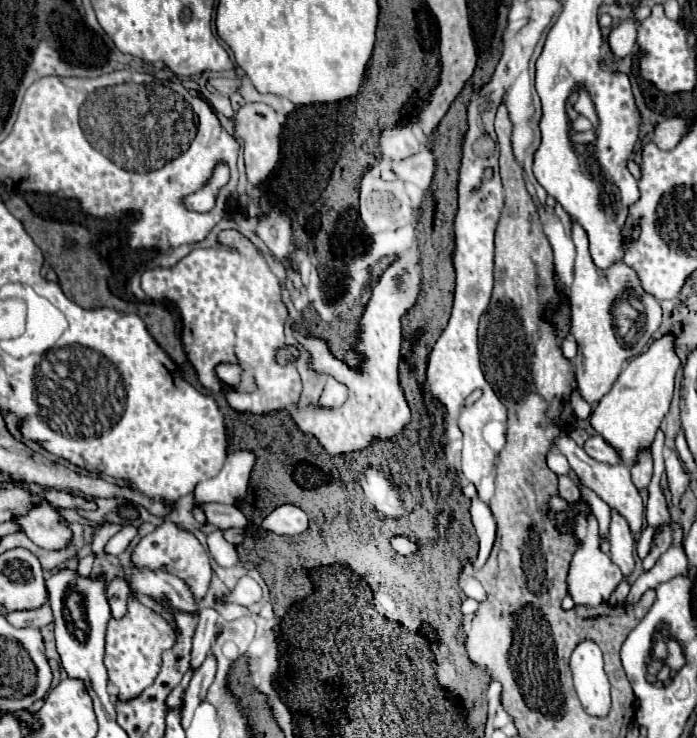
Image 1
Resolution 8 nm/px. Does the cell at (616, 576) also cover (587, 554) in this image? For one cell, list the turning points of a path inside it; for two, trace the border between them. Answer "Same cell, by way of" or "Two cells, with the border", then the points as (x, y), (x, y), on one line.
Same cell, by way of (596, 576)

